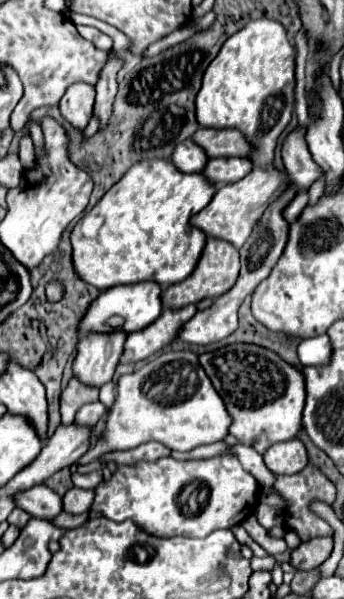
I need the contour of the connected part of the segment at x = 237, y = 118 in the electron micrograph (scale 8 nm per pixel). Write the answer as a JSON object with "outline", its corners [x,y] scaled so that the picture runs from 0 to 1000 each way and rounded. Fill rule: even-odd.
{"outline":[[[744,32],[680,55],[605,109],[587,149],[570,162],[570,192],[587,212],[686,212],[744,245],[727,265],[744,275],[779,275],[814,222],[849,199],[855,182],[855,78],[843,78],[831,48],[797,32]]]}

